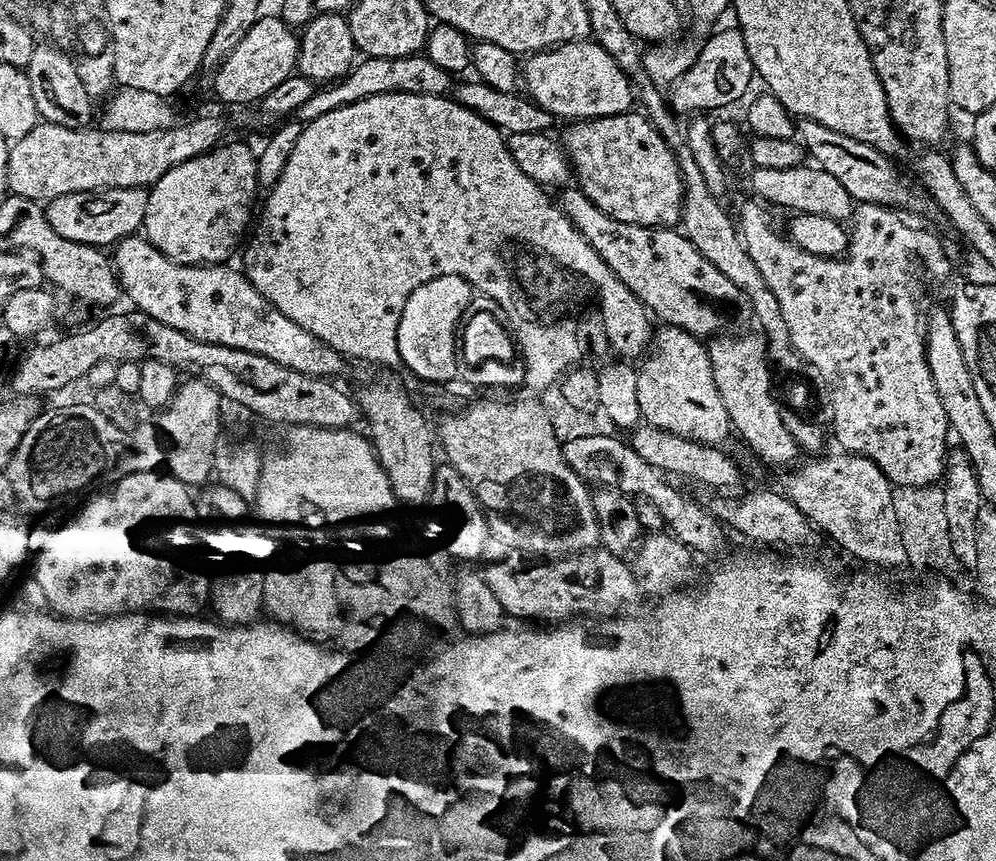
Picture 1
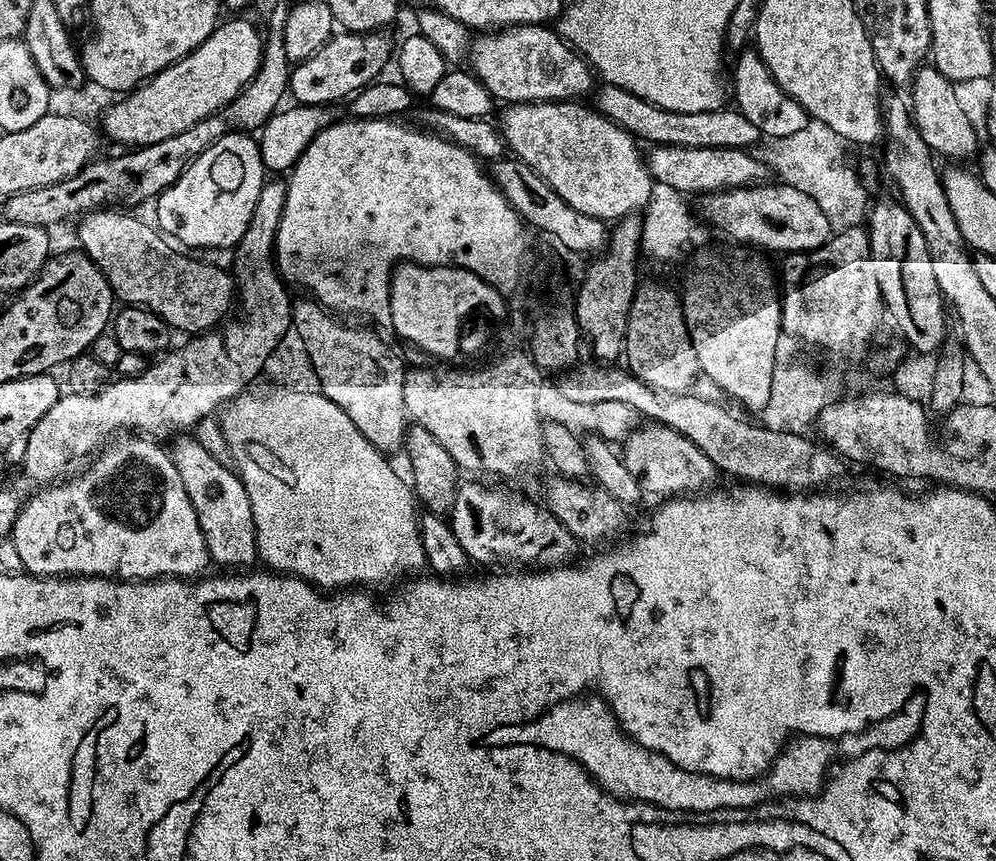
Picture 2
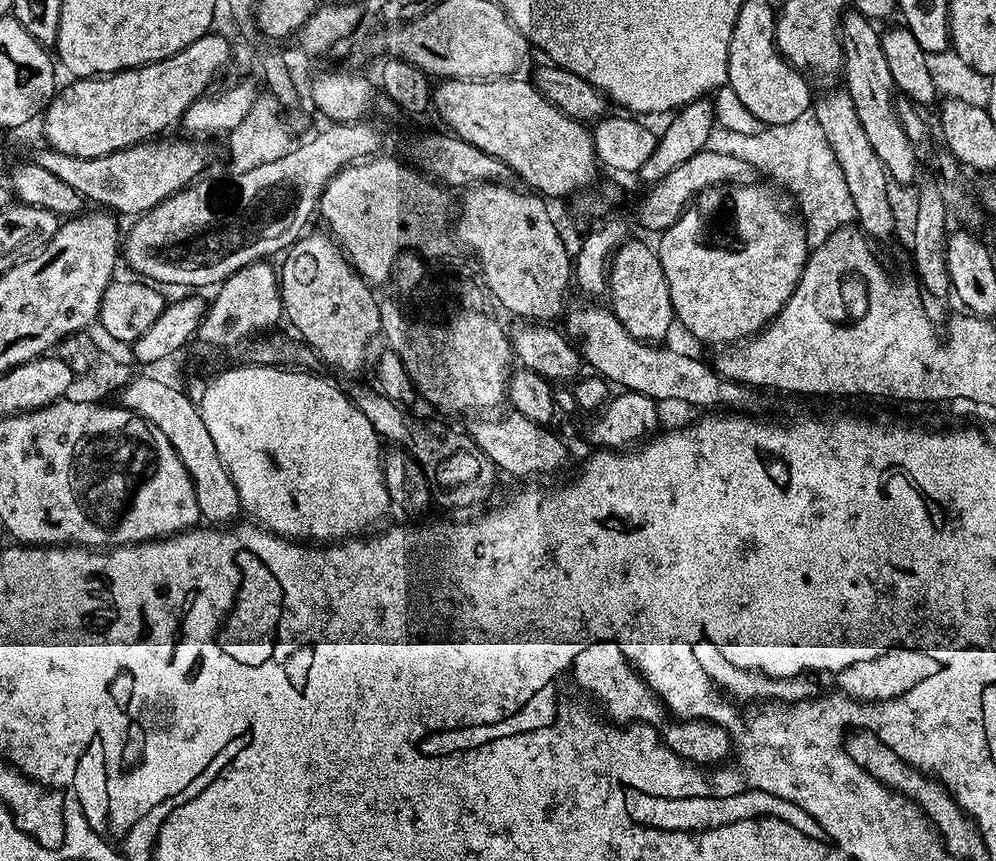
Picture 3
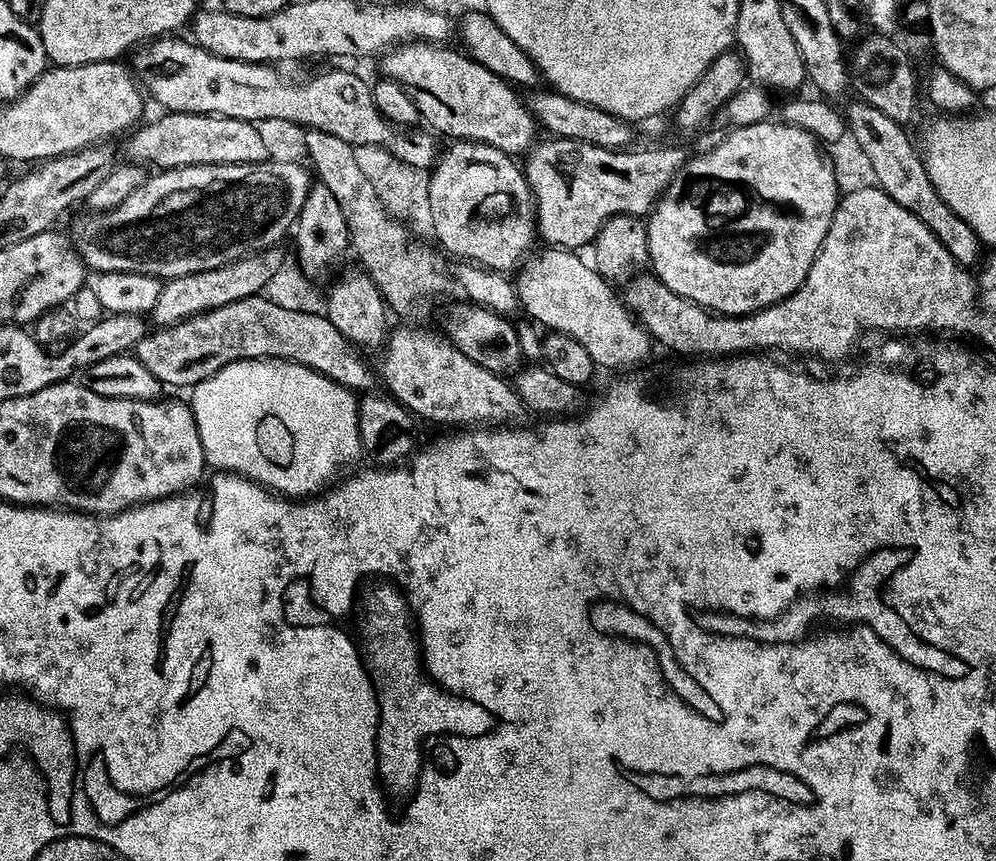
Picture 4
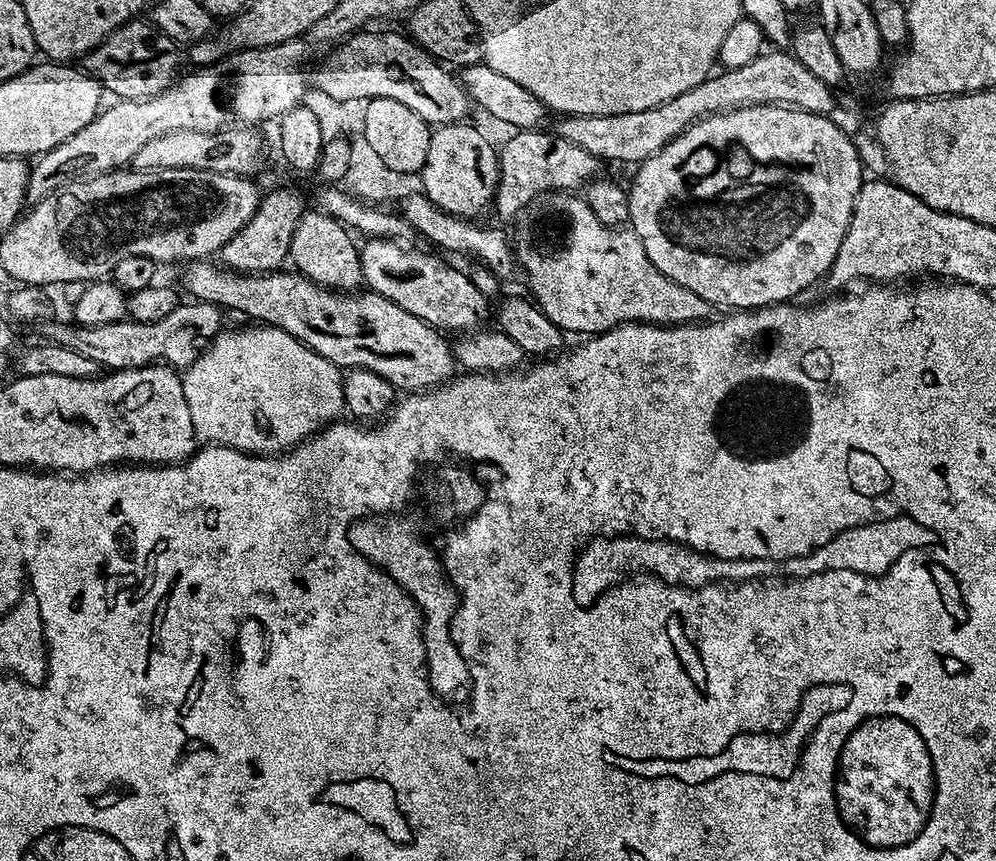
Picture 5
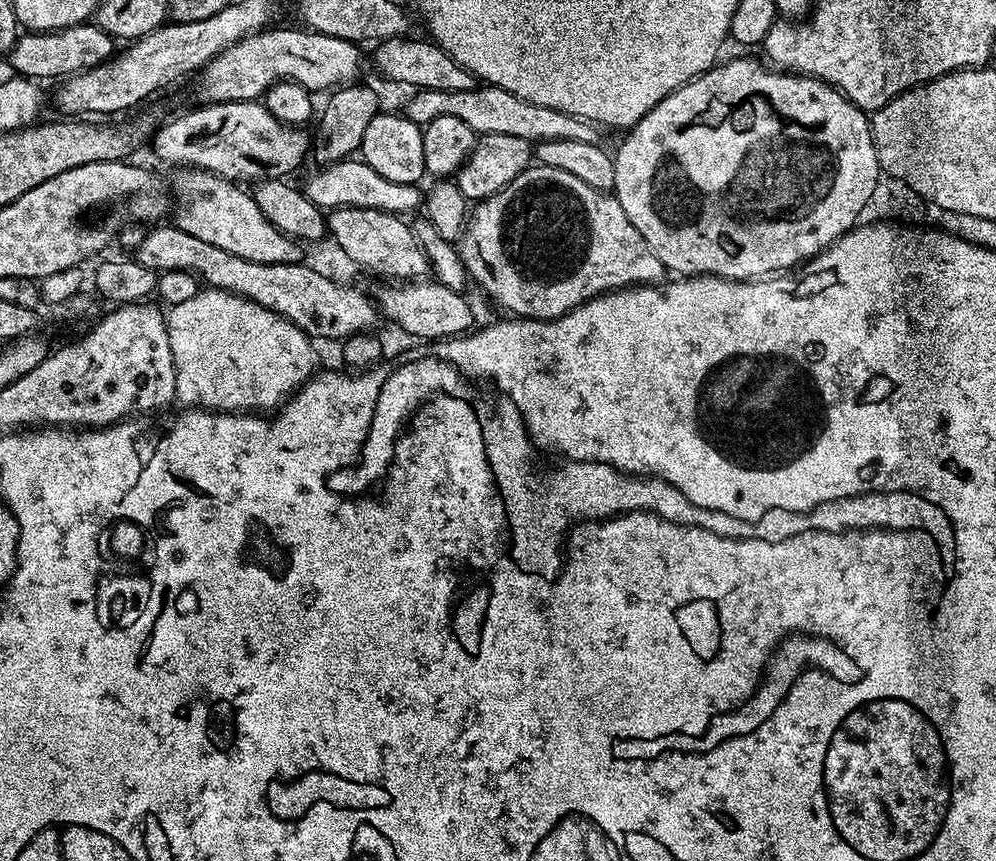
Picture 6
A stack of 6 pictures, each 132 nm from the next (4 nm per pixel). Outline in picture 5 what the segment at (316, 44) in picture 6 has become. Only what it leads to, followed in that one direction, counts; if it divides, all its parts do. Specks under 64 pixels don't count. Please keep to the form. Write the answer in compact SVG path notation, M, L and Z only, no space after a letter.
M361 30L359 32L352 33L351 36L339 41L331 49L332 52L320 65L317 66L313 72L310 72L310 84L313 89L322 91L325 94L330 94L331 97L336 99L364 99L366 101L373 100L374 98L394 98L394 102L402 102L402 106L410 106L410 110L414 110L414 114L418 114L418 118L422 118L430 126L439 126L442 124L454 124L465 119L464 116L470 109L470 101L468 96L464 93L464 88L461 86L459 79L455 75L452 76L447 67L441 61L436 60L426 50L422 50L422 46L418 46L416 41L411 36L405 34L403 31L400 32L368 32L372 30Z

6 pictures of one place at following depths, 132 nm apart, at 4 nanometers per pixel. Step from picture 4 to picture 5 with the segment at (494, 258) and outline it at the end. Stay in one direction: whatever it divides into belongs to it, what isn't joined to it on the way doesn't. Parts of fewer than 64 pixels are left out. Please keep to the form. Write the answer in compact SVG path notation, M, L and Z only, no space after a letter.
M469 122L439 125L430 138L430 150L426 150L426 162L418 175L422 181L423 195L434 202L442 210L455 216L476 218L484 207L491 205L494 200L494 185L498 171L498 152L492 144Z

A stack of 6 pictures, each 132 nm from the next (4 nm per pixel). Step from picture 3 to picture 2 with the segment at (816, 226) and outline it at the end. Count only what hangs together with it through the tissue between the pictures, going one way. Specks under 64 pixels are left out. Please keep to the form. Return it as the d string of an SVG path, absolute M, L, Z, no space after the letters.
M809 119L802 130L767 141L760 153L761 160L775 175L779 175L777 177L783 183L802 190L818 202L833 233L859 227L867 217L870 202L866 198L867 189L859 180L857 171L841 164L840 147L843 142L825 123Z

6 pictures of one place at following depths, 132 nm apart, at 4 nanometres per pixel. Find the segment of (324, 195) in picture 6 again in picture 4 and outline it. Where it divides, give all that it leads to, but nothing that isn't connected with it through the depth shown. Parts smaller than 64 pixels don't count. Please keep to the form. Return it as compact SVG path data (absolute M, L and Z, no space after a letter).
M544 246L541 249L541 252L533 251L519 265L514 276L523 315L533 316L544 330L560 332L580 342L594 364L601 369L635 369L632 367L642 363L654 349L654 341L648 335L648 329L634 318L618 297L618 292L612 289L615 287L602 279L589 261L587 264L580 257L583 255L555 246Z

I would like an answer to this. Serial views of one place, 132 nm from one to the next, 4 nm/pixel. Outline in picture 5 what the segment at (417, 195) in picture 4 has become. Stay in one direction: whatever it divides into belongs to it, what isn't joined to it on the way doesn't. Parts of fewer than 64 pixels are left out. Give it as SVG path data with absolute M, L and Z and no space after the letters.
M313 88L305 91L302 101L304 108L313 111L314 118L321 127L324 142L333 142L341 136L350 139L350 162L344 182L357 197L371 203L384 204L386 200L403 200L408 196L417 195L422 188L419 175L414 172L390 170L382 162L382 158L370 148L370 142L366 141L364 132L367 105L368 101L364 99L336 99Z

